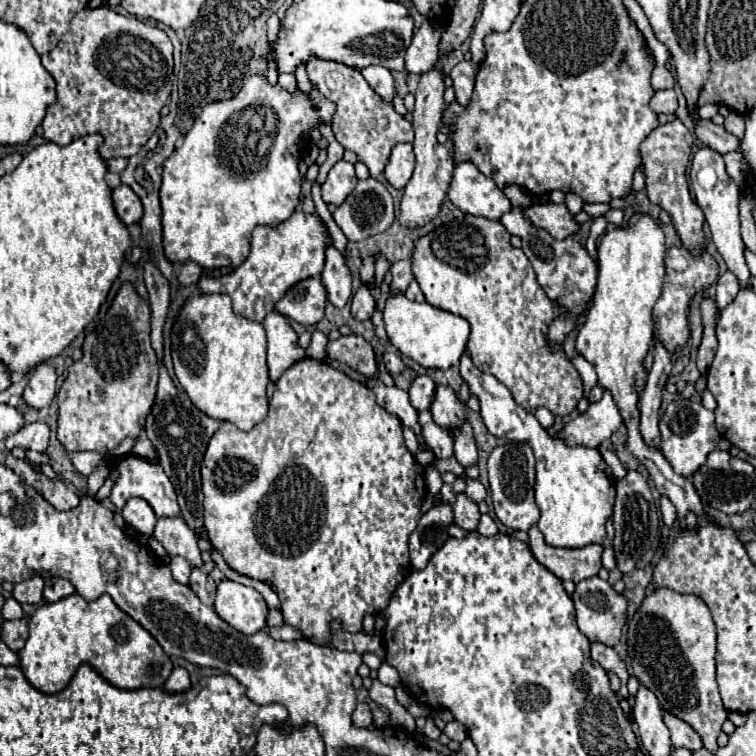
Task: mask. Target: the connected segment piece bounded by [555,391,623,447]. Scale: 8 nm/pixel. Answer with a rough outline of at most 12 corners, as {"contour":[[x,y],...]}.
{"contour":[[605,391],[555,433],[565,445],[599,447],[623,419]]}

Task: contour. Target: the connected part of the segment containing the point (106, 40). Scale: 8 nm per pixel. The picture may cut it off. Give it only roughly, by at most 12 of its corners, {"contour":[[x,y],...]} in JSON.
{"contour":[[105,5],[41,61],[47,141],[135,155],[173,85],[161,29]]}

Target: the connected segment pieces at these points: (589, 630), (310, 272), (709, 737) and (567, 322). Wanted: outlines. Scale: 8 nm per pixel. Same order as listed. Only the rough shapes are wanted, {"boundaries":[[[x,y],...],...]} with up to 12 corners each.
{"boundaries":[[[599,577],[577,583],[577,625],[613,647],[627,611],[623,595]],[[297,211],[259,225],[251,255],[201,293],[261,323],[289,287],[319,279],[327,229]],[[655,589],[629,621],[633,675],[711,753],[727,711],[705,601]],[[523,207],[501,217],[521,237],[537,281],[569,311],[549,339],[563,343],[597,285],[597,265],[573,239],[553,239]]]}

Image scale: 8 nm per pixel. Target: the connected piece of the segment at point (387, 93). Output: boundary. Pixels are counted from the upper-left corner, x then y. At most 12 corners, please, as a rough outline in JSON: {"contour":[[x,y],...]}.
{"contour":[[365,67],[361,73],[379,93],[393,99],[395,87],[389,69]]}

